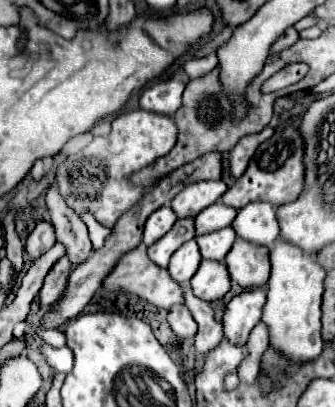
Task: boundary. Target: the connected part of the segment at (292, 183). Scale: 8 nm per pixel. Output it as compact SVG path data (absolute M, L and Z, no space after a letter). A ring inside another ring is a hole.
M290 124L278 126L276 132L258 146L254 156L250 158L246 172L234 182L232 188L226 190L226 194L222 196L222 202L230 204L232 208L242 208L256 200L264 200L274 206L294 202L304 190L302 156L304 156L304 136L300 128L290 126Z

